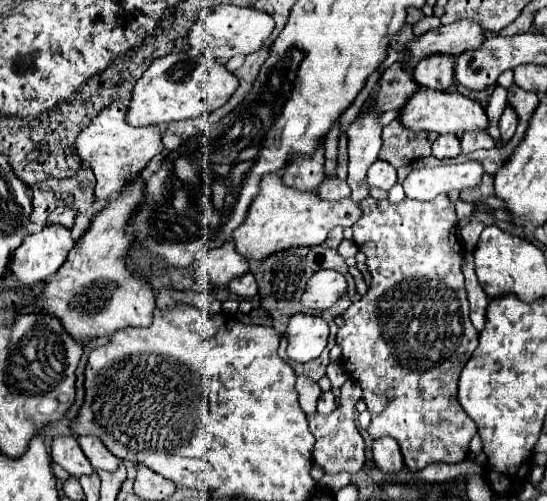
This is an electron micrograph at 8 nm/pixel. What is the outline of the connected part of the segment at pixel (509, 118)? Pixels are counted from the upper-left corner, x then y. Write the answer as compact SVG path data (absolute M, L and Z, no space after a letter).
M507 104L505 112L503 112L501 120L499 120L499 130L501 130L501 140L503 140L503 142L509 142L509 138L515 134L517 122L519 122L517 112L515 112L515 110L513 110L513 108Z

